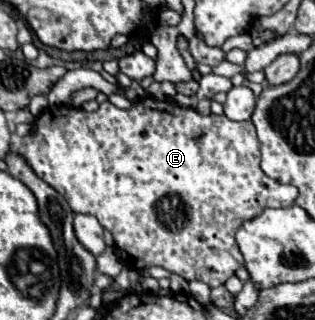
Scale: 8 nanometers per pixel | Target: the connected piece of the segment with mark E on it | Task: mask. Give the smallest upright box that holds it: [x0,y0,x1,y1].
[18,97,298,287]

